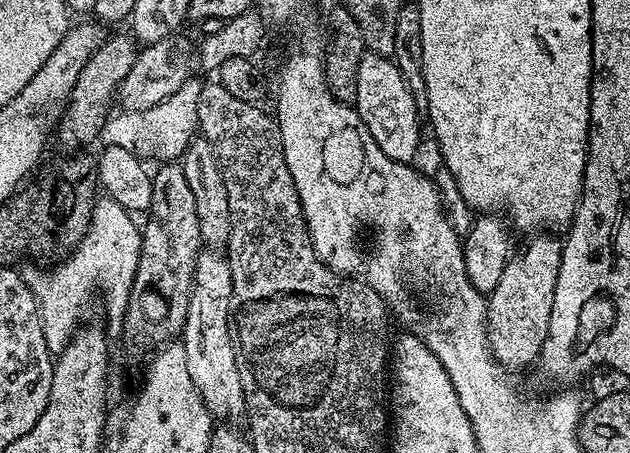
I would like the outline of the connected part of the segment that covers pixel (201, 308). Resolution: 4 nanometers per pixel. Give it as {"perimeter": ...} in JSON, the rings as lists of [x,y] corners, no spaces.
{"perimeter":[[[201,250],[190,293],[190,305],[186,309],[186,321],[182,332],[182,342],[186,353],[186,369],[190,369],[190,377],[211,415],[220,421],[236,421],[245,414],[244,390],[242,389],[242,363],[238,358],[238,347],[234,342],[234,323],[231,307],[231,273],[227,258],[219,250]]]}

